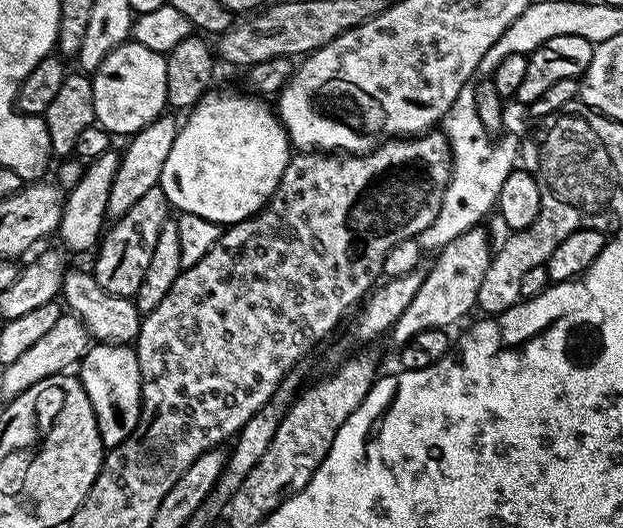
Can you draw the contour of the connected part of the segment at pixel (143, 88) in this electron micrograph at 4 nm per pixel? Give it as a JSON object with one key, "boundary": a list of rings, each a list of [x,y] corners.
{"boundary":[[[128,39],[113,51],[109,51],[101,67],[97,67],[91,77],[93,111],[95,120],[101,128],[112,135],[130,135],[164,116],[168,108],[166,66],[167,58],[164,54],[149,51],[149,47],[141,47],[141,43],[134,39]]]}

